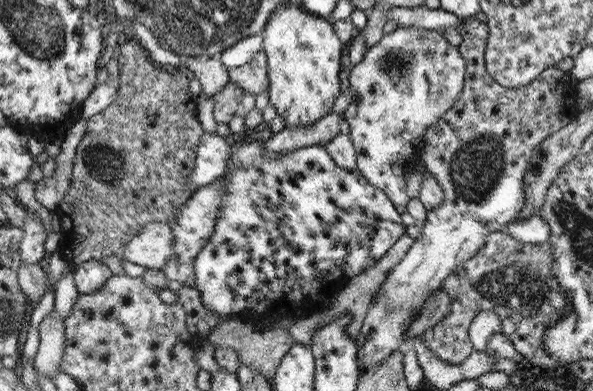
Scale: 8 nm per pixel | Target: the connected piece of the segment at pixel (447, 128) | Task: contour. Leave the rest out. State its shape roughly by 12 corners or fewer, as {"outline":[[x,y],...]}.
{"outline":[[464,17],[465,86],[423,138],[445,192],[357,335],[370,369],[518,220],[533,151],[577,113],[546,69],[502,87]]}

